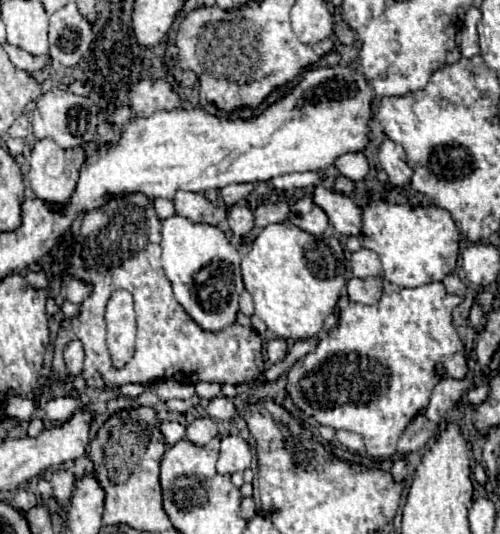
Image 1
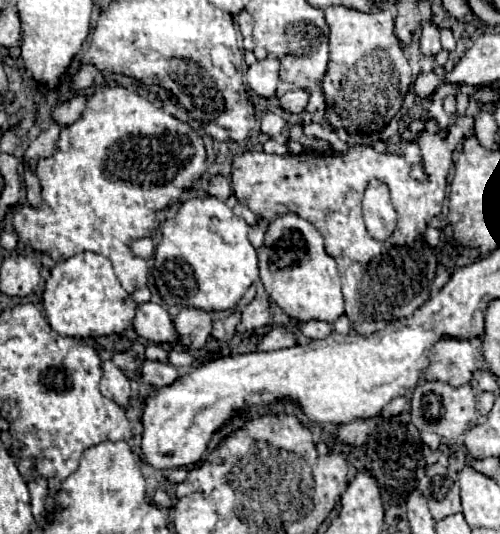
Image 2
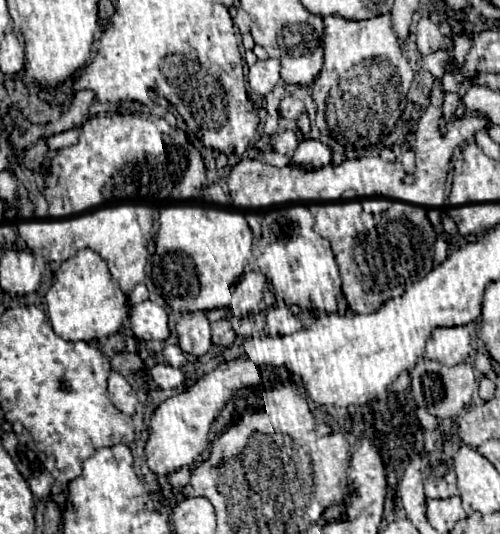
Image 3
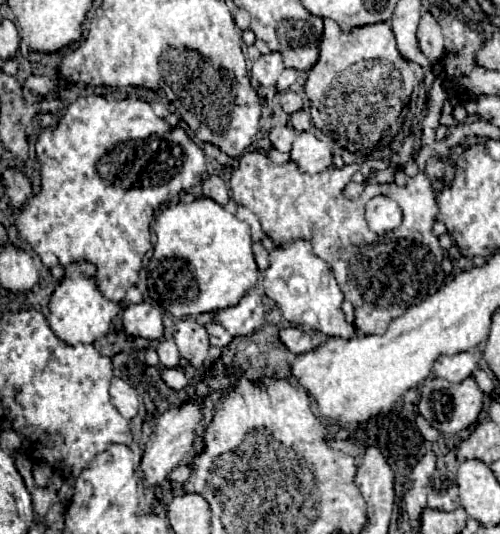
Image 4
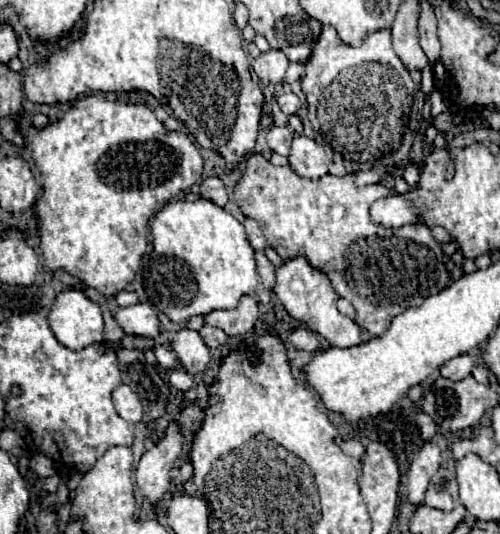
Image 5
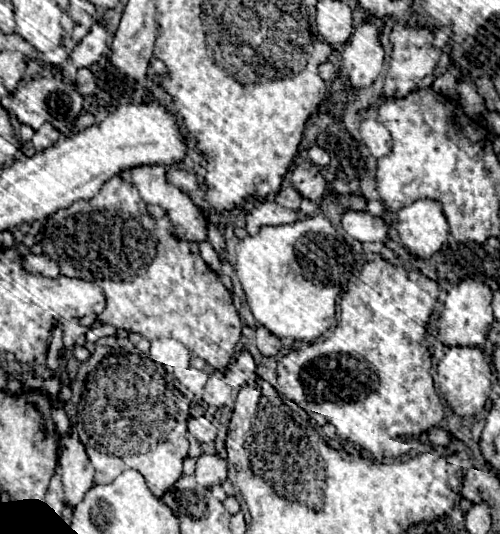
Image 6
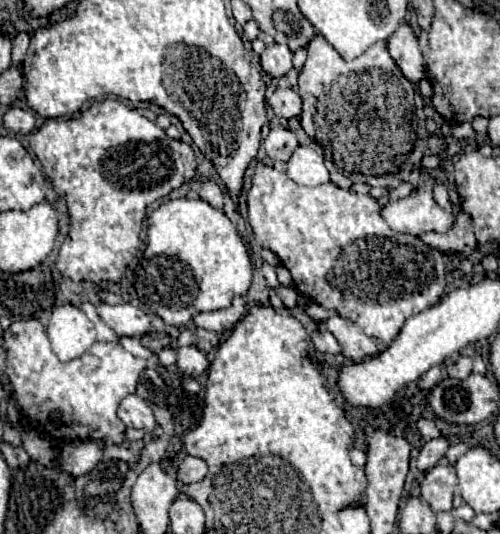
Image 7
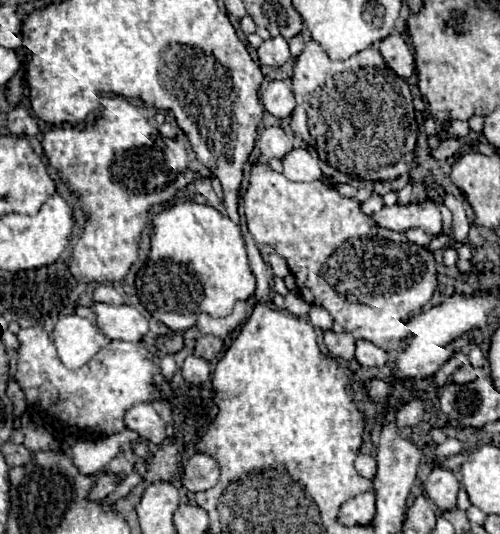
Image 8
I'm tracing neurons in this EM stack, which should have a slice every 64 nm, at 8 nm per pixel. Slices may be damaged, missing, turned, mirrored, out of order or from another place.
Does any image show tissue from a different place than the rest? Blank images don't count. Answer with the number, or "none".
none

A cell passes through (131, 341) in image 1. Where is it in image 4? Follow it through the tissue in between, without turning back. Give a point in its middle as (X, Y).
(383, 215)

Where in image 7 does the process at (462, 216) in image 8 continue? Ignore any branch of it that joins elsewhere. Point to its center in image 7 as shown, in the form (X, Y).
(460, 239)

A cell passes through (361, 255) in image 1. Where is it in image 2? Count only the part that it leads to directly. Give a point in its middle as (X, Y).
(124, 160)

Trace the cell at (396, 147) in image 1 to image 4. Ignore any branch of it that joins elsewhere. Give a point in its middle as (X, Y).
(123, 397)

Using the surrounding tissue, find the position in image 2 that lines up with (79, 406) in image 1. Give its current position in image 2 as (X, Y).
(417, 123)

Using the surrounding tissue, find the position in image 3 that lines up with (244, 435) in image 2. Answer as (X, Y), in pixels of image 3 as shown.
(246, 438)

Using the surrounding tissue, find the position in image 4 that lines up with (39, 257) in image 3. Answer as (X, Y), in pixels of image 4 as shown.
(38, 260)

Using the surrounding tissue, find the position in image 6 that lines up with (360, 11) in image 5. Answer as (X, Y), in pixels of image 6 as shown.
(119, 511)

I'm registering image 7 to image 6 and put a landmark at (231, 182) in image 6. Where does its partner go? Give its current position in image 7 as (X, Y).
(269, 346)

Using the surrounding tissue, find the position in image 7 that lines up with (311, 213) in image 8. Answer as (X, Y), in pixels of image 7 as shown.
(317, 217)

